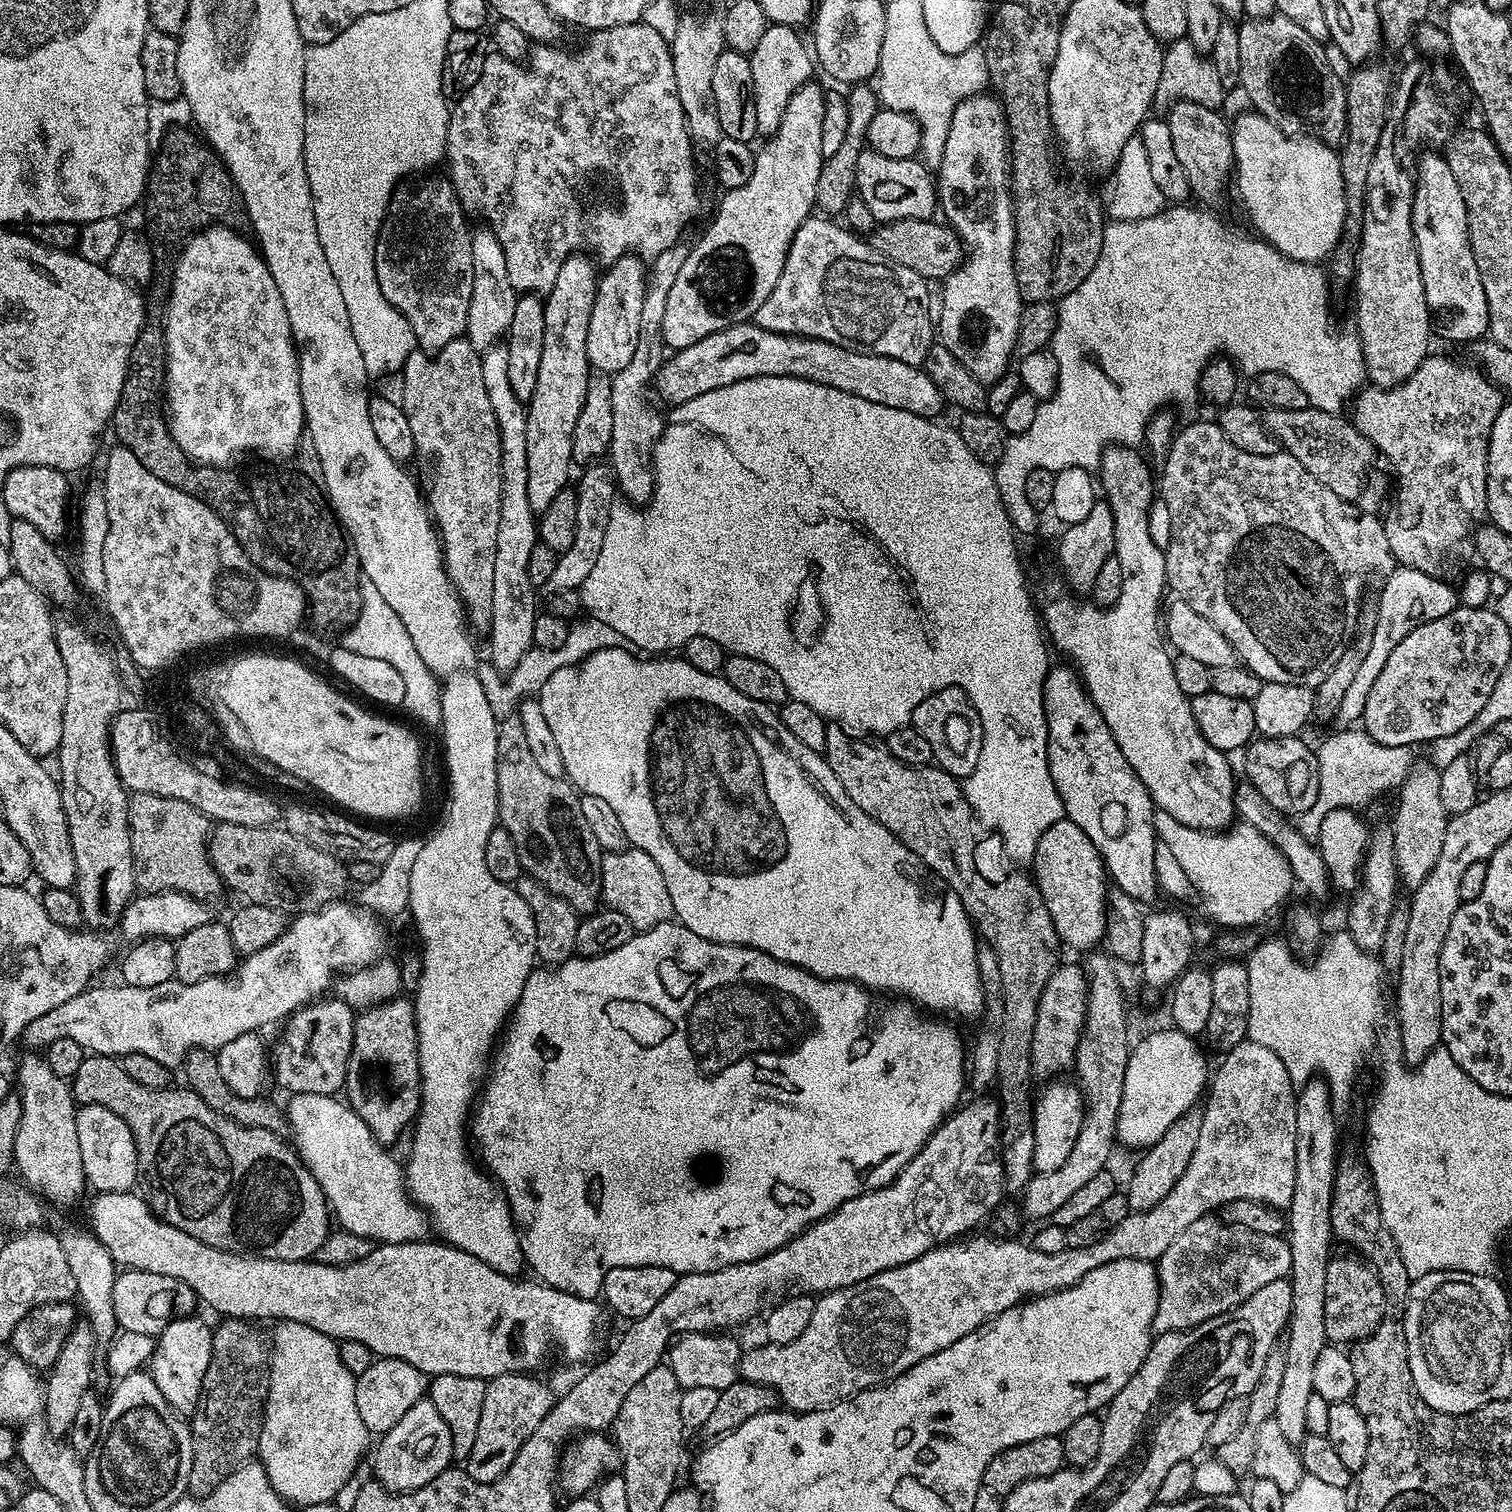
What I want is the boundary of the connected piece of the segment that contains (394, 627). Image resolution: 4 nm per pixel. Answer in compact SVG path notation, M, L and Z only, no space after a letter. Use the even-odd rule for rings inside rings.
M371 586L365 587L362 592L362 603L360 612L356 619L347 625L342 645L346 650L355 652L363 657L380 658L385 662L390 662L398 673L401 674L400 686L402 689L403 707L408 707L408 712L412 716L417 716L424 724L436 724L440 718L440 684L437 676L422 662L418 656L418 650L414 648L414 642L410 639L410 634L406 634L406 626L386 606L382 594L374 590Z

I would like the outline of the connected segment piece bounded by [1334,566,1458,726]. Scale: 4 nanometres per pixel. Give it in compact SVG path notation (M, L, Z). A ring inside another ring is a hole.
M1396 566L1383 577L1384 589L1380 592L1380 605L1374 609L1376 621L1372 631L1370 650L1366 658L1362 658L1362 666L1358 666L1358 674L1354 674L1354 682L1350 682L1342 704L1338 706L1335 723L1340 726L1352 726L1363 717L1366 710L1366 698L1370 698L1370 689L1374 687L1378 674L1386 666L1386 658L1394 651L1394 646L1410 634L1410 630L1418 630L1426 622L1434 618L1446 618L1458 606L1458 592L1447 580L1439 580L1430 574L1422 574L1422 570L1414 570Z

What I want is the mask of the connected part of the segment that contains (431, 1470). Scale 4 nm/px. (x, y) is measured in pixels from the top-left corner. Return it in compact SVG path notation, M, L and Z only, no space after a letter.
M423 1398L395 1423L394 1428L379 1437L376 1457L372 1468L376 1471L375 1483L388 1492L413 1492L426 1482L434 1482L438 1474L448 1471L453 1463L450 1426L442 1422L442 1414L432 1405L431 1400Z

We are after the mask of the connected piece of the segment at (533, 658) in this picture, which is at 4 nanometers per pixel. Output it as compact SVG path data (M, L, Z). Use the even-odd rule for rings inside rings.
M585 615L583 618L577 618L569 623L566 642L562 646L562 650L542 650L531 647L518 662L518 666L514 666L506 677L491 662L481 663L478 668L478 679L492 707L492 713L496 715L497 721L501 721L517 711L522 698L538 694L542 690L542 686L546 686L546 682L550 682L550 674L558 674L558 670L571 664L580 664L586 657L598 650L628 647L628 640L622 638L622 634L618 634L618 630L606 626L606 622L598 622L598 618Z

